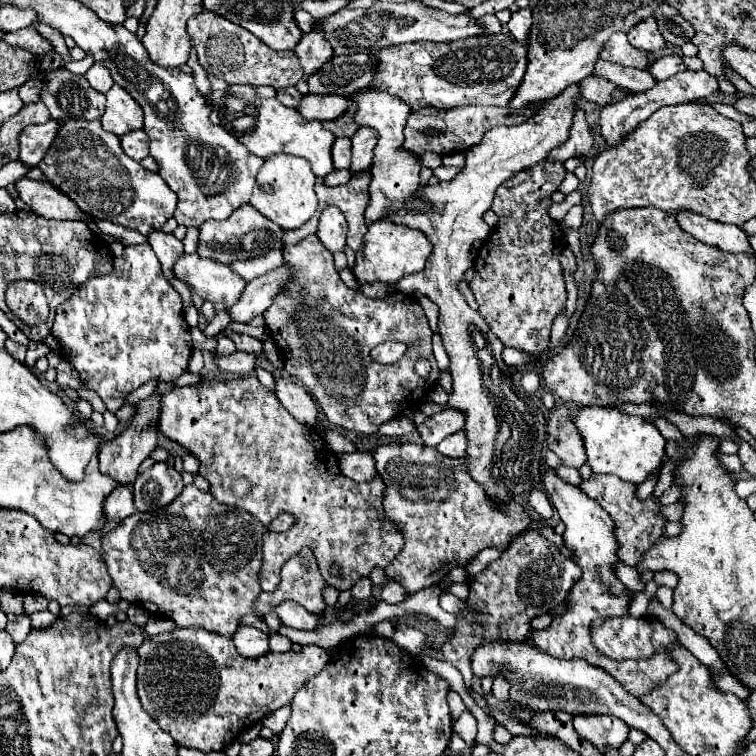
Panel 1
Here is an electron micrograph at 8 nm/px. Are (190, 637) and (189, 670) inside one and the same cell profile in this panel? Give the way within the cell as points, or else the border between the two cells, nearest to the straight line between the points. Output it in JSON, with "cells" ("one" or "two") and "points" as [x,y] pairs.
{"cells":"one","points":[[187,654]]}

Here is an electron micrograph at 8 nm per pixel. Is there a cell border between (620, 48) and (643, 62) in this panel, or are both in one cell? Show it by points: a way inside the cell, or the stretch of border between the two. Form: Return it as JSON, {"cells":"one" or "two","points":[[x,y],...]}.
{"cells":"one","points":[[631,60]]}

